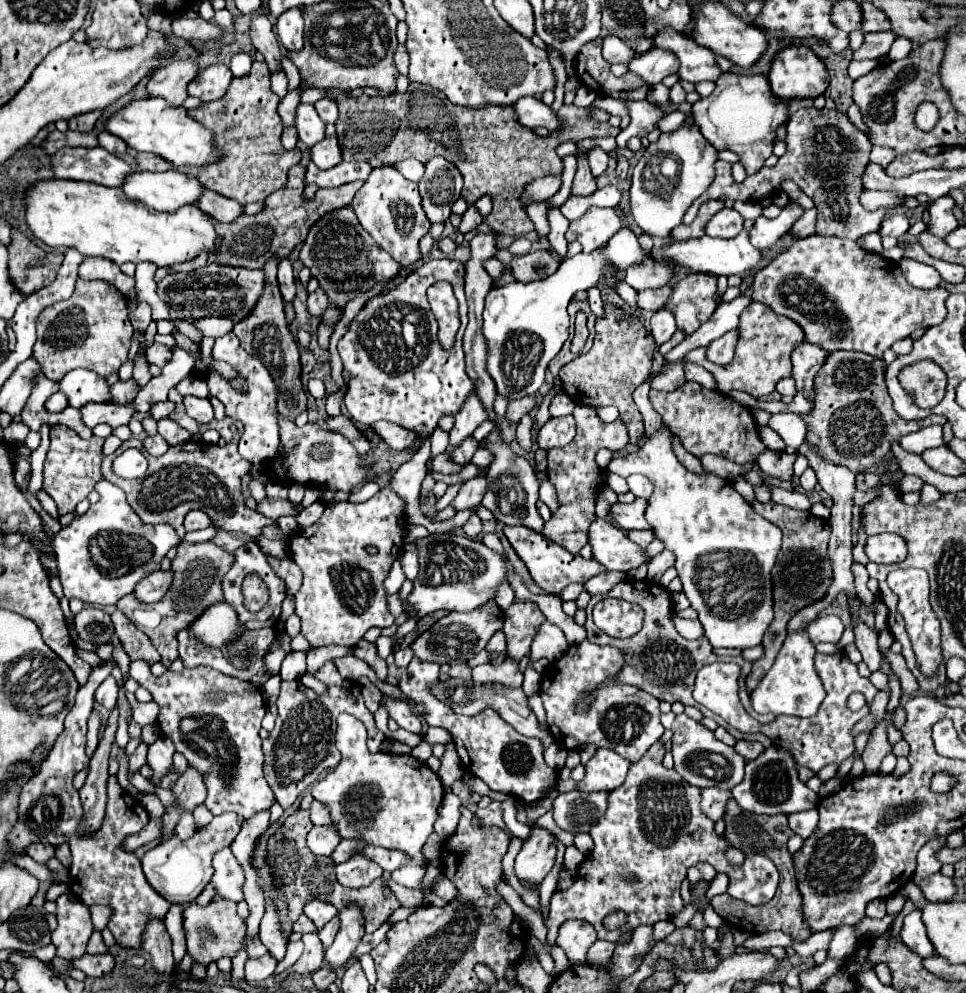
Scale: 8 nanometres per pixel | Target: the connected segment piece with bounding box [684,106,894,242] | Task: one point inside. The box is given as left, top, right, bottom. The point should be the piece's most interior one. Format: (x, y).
(827, 155)

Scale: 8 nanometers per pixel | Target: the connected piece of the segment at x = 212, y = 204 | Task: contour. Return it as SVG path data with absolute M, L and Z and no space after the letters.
M204 188L204 194L198 202L198 208L210 216L214 216L218 222L232 222L236 216L242 214L242 204L236 200L230 200L226 196L220 196L208 188Z

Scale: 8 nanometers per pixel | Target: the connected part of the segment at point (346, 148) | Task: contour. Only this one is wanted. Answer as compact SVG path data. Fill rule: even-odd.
M412 82L404 94L386 96L360 96L352 98L342 90L324 90L326 96L334 96L340 108L340 120L336 120L336 134L342 150L342 160L368 160L370 152L384 164L396 164L406 158L416 158L422 164L432 156L448 158L464 176L464 198L476 202L480 196L492 196L494 210L486 218L486 224L508 236L520 236L534 230L532 220L526 214L520 194L528 182L540 176L560 176L564 164L556 156L556 148L562 142L578 142L584 138L618 136L622 128L596 122L588 116L588 108L598 94L582 85L572 105L563 105L558 114L558 130L548 136L538 136L528 126L516 122L516 114L510 106L484 106L472 110L456 106L430 86ZM454 140L462 140L462 152L454 152ZM558 158L558 162L554 160Z

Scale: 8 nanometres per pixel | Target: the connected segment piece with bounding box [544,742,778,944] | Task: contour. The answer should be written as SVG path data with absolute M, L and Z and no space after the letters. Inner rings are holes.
M656 742L648 750L648 754L640 758L640 762L630 766L626 782L620 788L610 792L608 810L604 818L590 830L590 836L594 840L594 850L582 862L576 874L576 882L568 890L558 890L552 896L550 914L548 914L548 920L544 920L548 926L550 944L556 940L558 926L570 918L592 922L592 926L598 932L602 930L602 940L608 940L608 942L618 942L622 936L622 930L608 932L602 926L602 918L608 912L624 910L628 914L626 926L630 926L630 932L634 932L638 926L652 926L660 920L672 920L684 908L684 900L680 896L680 884L686 876L686 866L692 866L700 860L706 860L716 870L728 874L728 894L734 899L744 900L748 904L766 904L774 896L778 886L778 870L770 862L770 858L762 854L748 854L742 866L738 868L730 866L724 856L728 842L722 836L714 834L714 822L706 818L700 810L700 788L684 782L684 778L680 778L680 774L676 774L674 770L666 770L662 766L662 756L664 756L664 744Z

